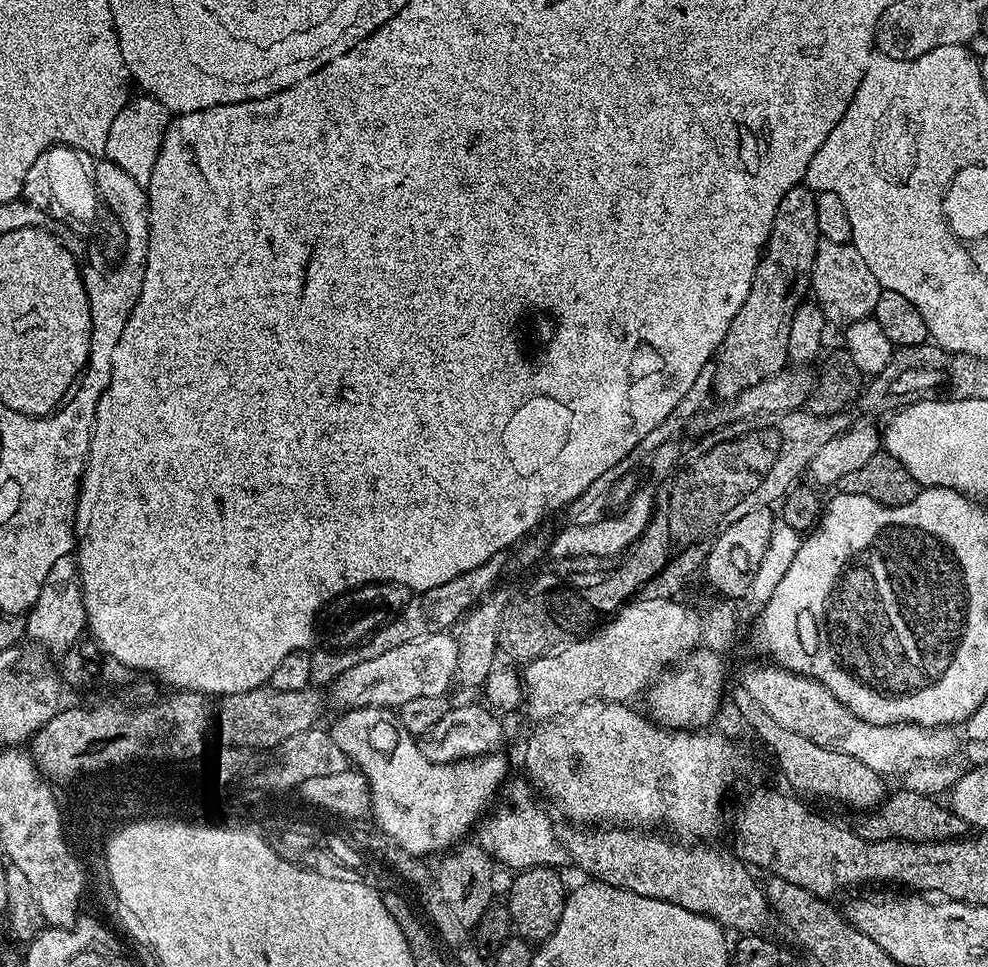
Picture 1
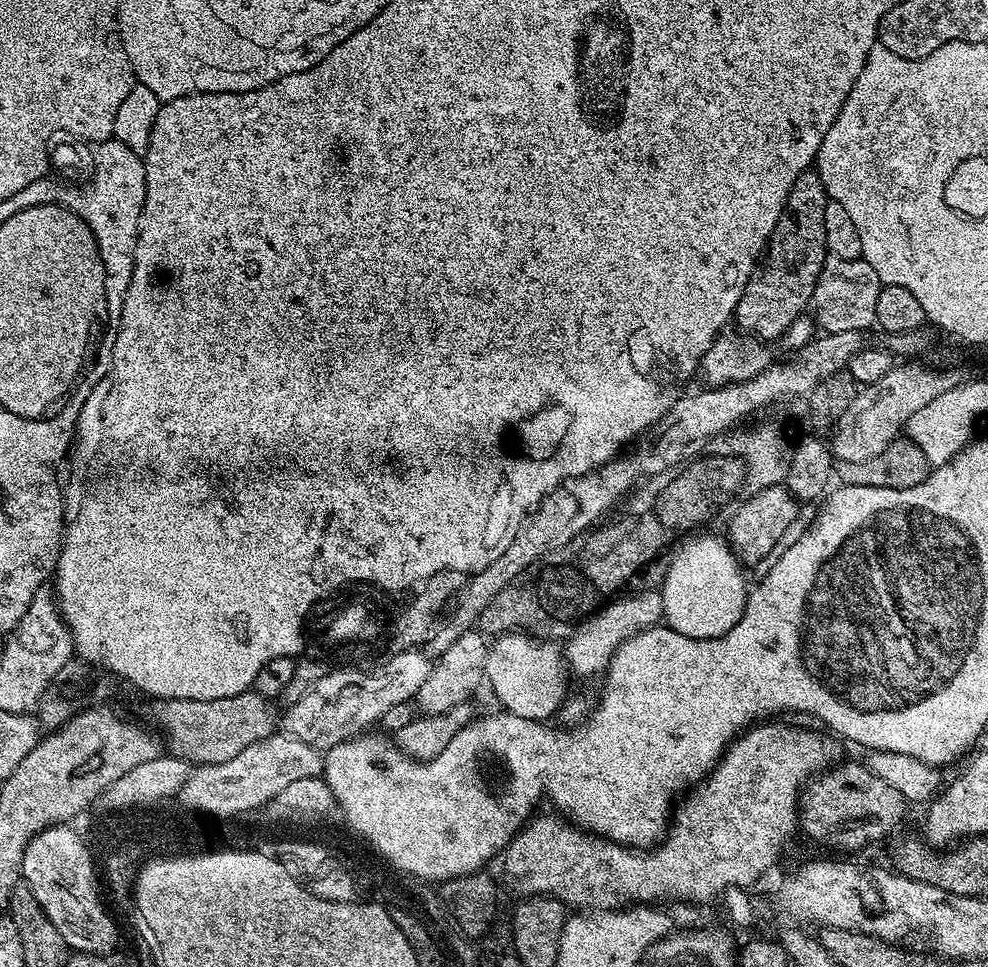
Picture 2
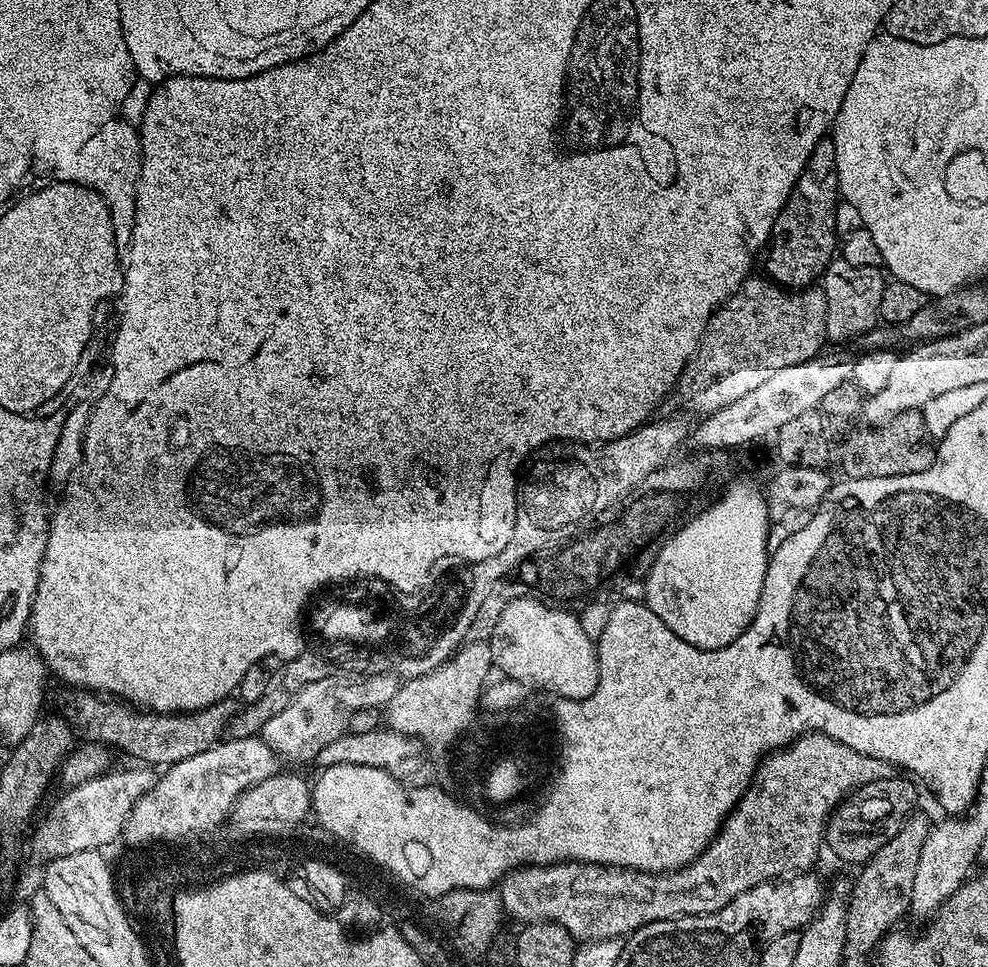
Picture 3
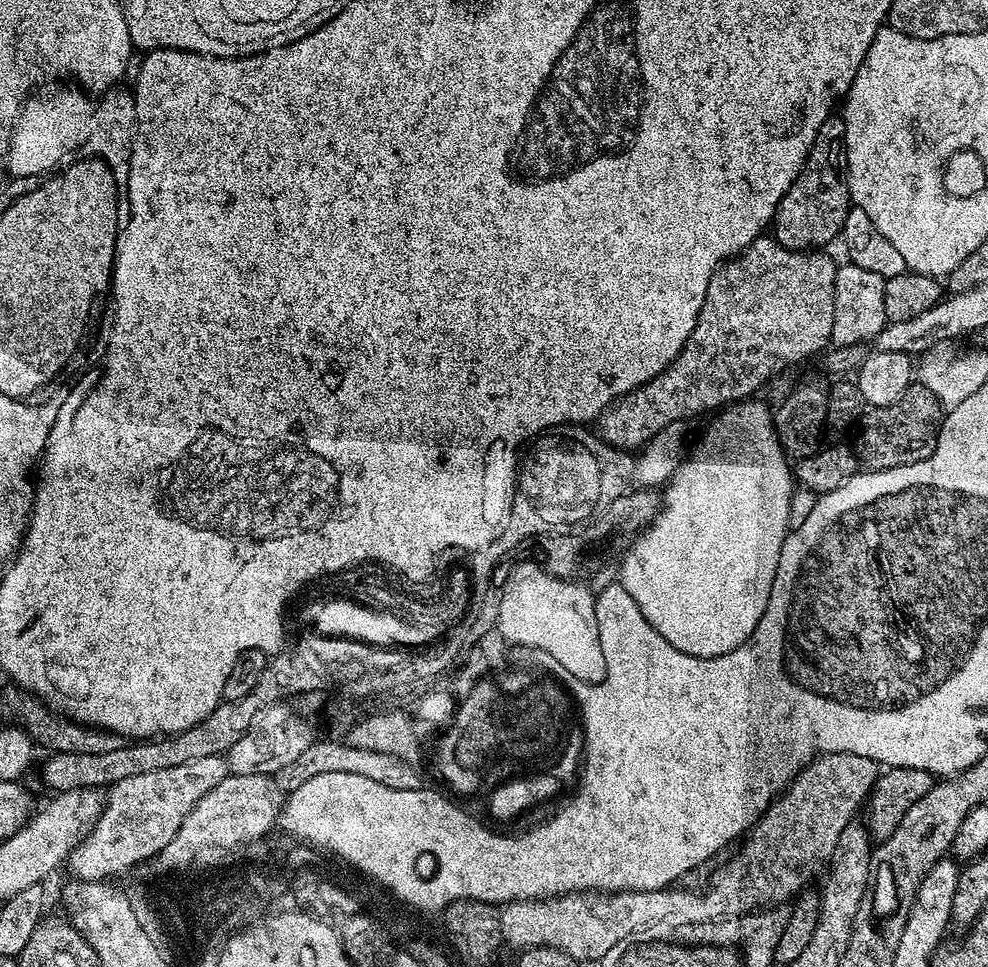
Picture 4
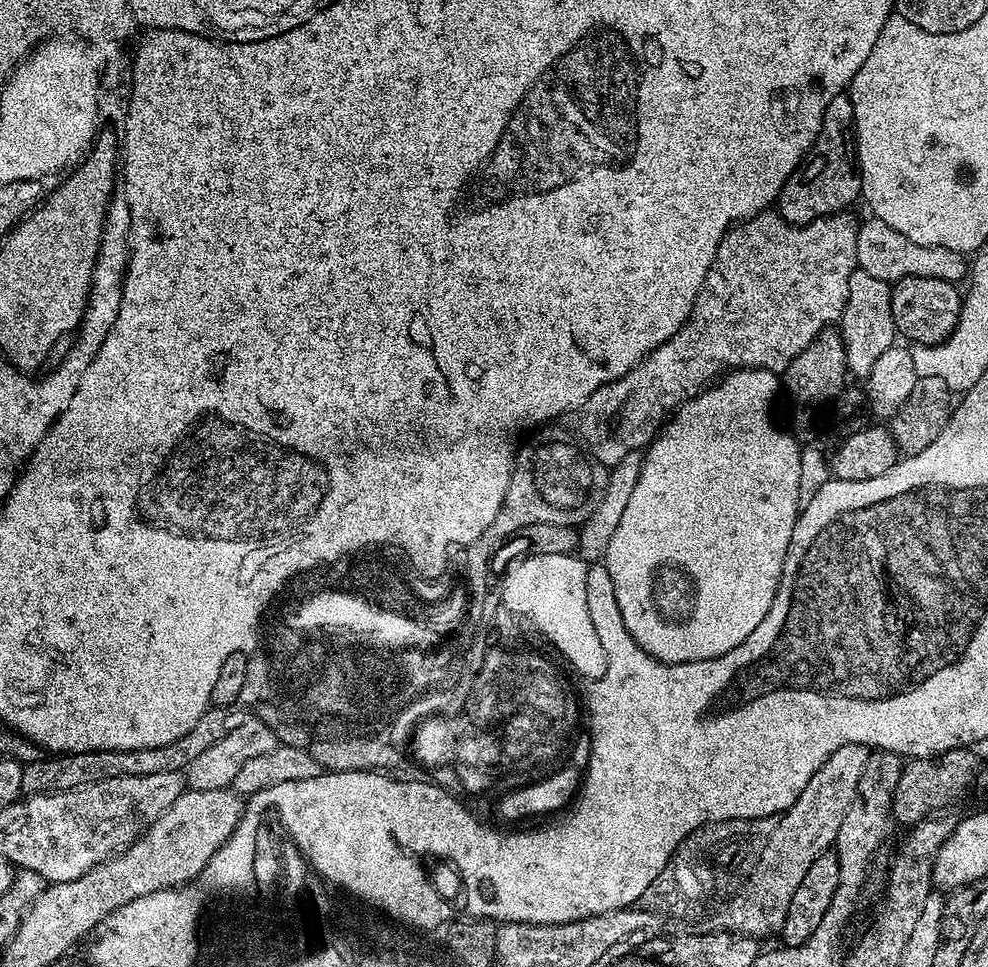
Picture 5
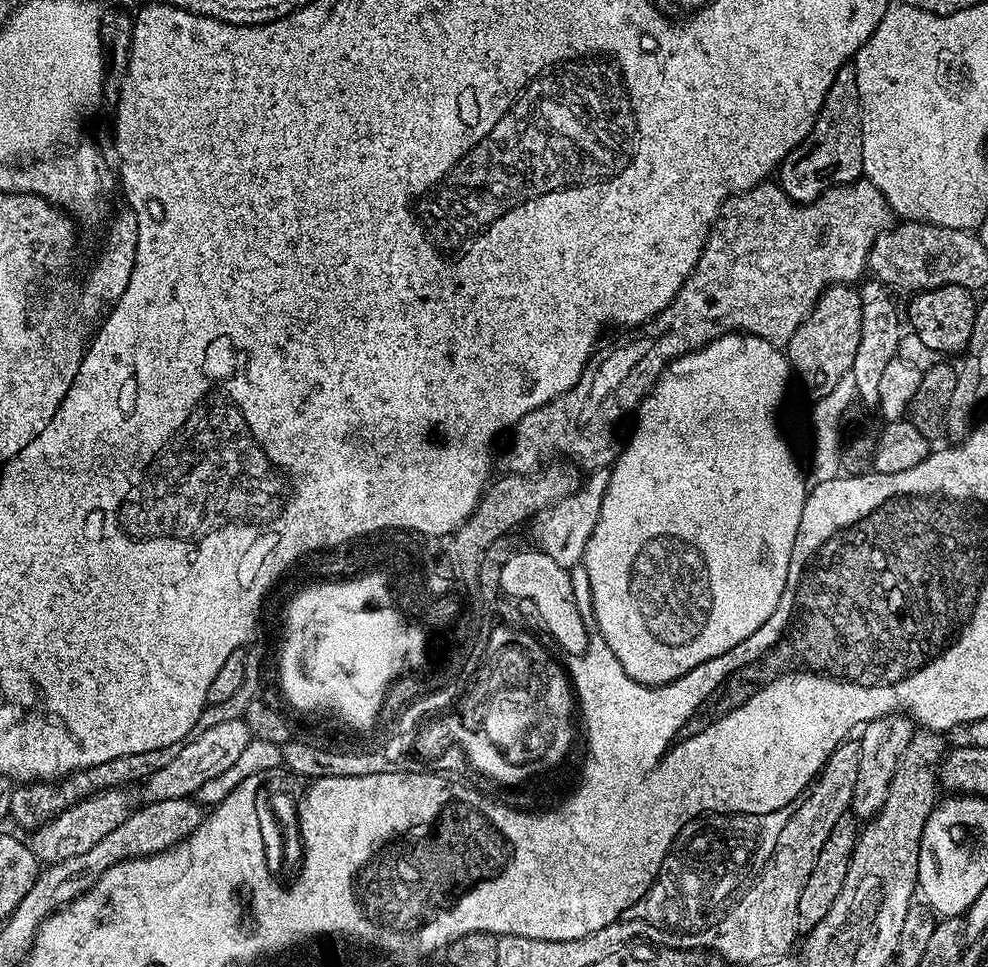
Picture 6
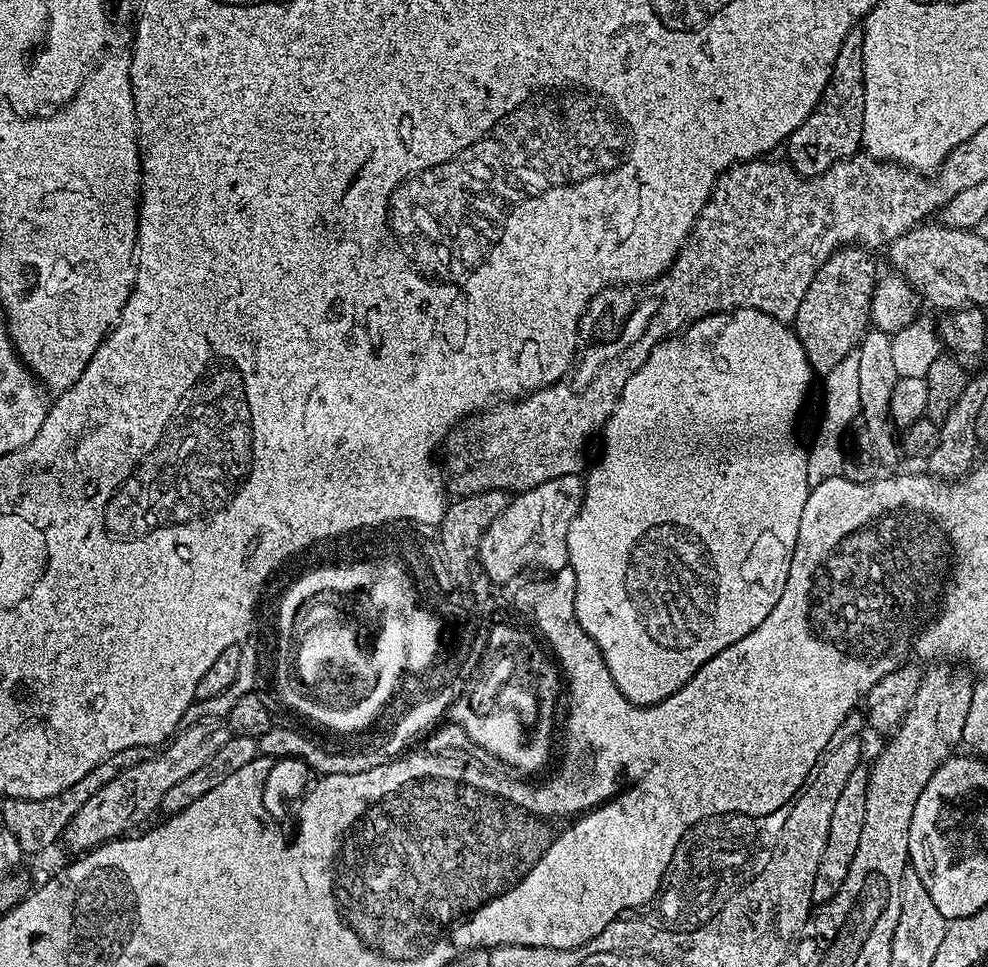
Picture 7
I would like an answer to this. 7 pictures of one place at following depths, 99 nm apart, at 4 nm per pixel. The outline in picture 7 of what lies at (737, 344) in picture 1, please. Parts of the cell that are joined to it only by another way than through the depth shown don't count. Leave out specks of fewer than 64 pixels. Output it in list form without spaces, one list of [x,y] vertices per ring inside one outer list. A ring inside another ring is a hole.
[[[857,26],[846,34],[842,47],[838,50],[838,58],[834,58],[834,70],[830,70],[830,82],[826,82],[826,90],[822,90],[822,98],[814,106],[810,118],[794,130],[786,141],[788,148],[787,163],[791,164],[800,176],[817,176],[840,160],[848,160],[861,151],[862,114],[866,110],[866,82],[862,70],[863,27]]]

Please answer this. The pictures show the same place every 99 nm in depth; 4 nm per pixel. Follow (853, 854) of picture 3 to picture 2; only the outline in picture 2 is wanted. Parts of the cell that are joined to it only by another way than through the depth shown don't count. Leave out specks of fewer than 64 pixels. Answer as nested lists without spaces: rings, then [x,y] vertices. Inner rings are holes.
[[[841,762],[809,779],[800,793],[799,831],[805,832],[814,843],[833,848],[836,854],[860,852],[878,843],[883,836],[891,837],[906,809],[904,795],[890,786],[890,782],[882,782],[878,774],[868,769],[867,763],[848,763]]]

